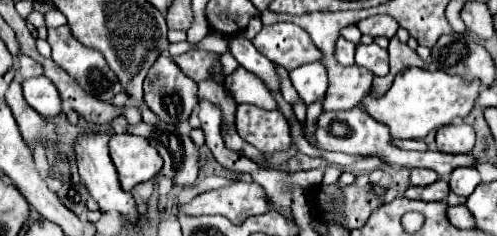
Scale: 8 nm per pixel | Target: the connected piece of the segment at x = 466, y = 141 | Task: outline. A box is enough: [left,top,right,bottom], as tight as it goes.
[437,123,475,153]

